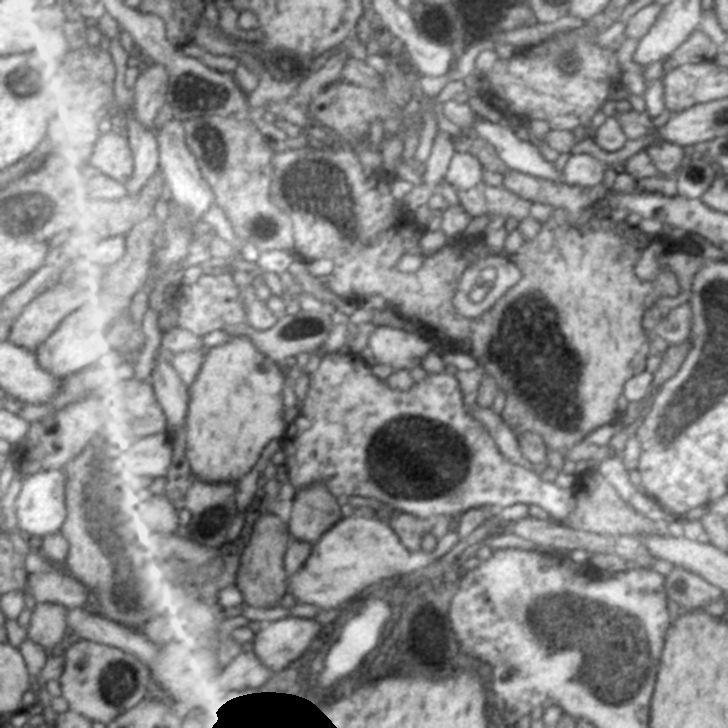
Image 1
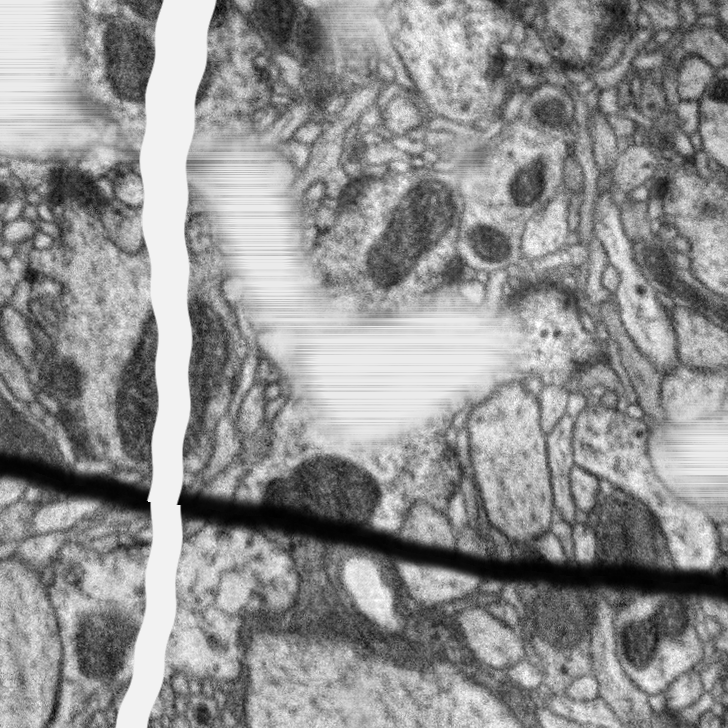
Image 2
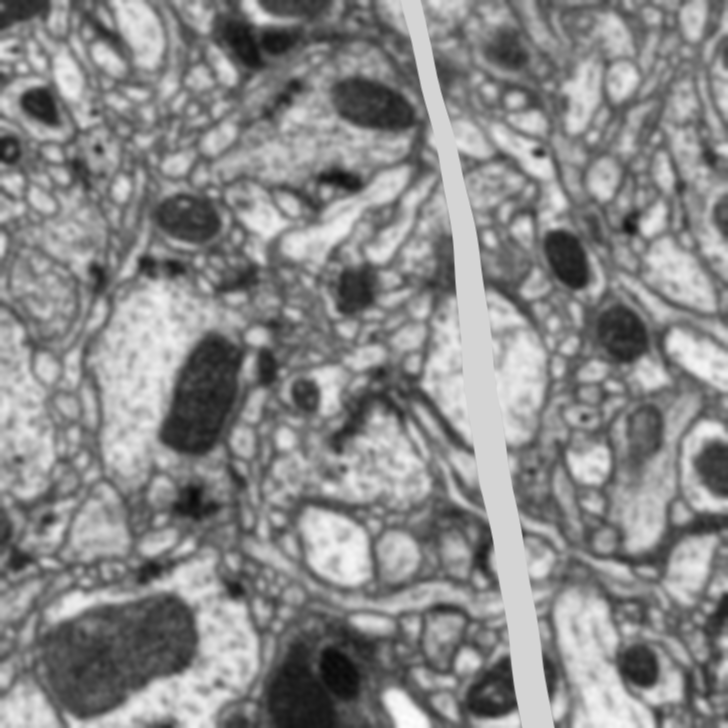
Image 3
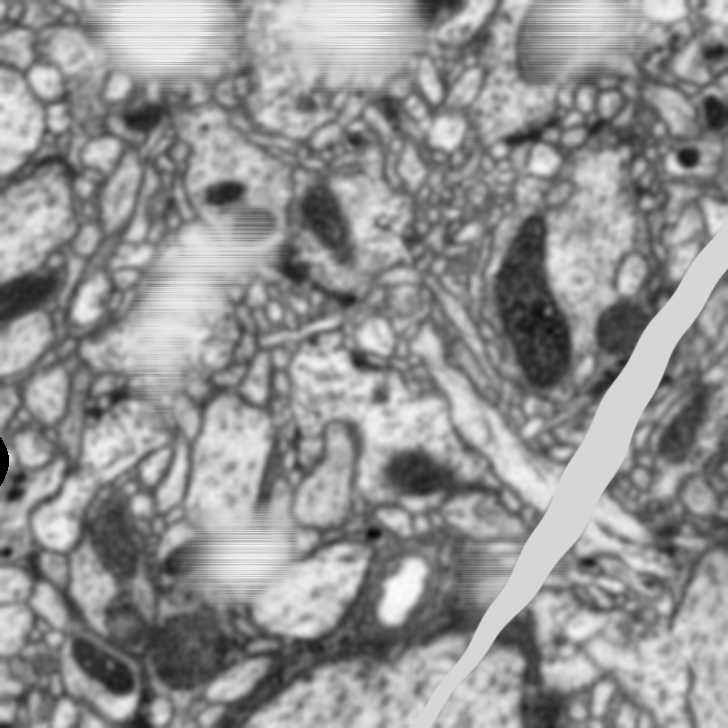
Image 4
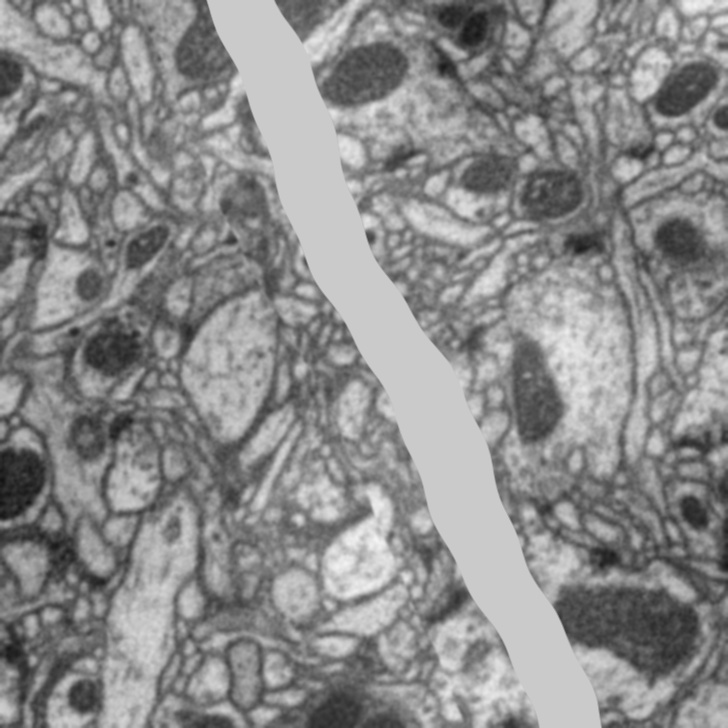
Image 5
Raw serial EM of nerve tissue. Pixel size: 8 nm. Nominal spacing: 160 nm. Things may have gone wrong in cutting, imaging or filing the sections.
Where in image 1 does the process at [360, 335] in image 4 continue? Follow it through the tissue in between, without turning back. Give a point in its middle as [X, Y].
[392, 347]

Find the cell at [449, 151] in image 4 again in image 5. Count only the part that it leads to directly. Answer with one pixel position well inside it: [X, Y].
[481, 186]

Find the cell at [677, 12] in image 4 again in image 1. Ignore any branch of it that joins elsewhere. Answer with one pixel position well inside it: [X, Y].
[675, 21]

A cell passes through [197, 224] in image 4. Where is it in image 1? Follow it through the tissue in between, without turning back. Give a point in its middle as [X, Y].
[180, 168]

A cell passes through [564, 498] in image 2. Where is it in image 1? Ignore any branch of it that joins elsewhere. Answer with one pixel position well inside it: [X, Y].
[171, 393]

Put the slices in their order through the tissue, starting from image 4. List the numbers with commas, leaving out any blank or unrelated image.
4, 2, 1, 3, 5

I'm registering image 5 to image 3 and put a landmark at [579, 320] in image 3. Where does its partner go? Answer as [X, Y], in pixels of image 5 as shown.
[150, 344]

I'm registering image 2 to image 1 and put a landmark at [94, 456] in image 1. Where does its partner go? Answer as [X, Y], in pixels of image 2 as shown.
[645, 474]

